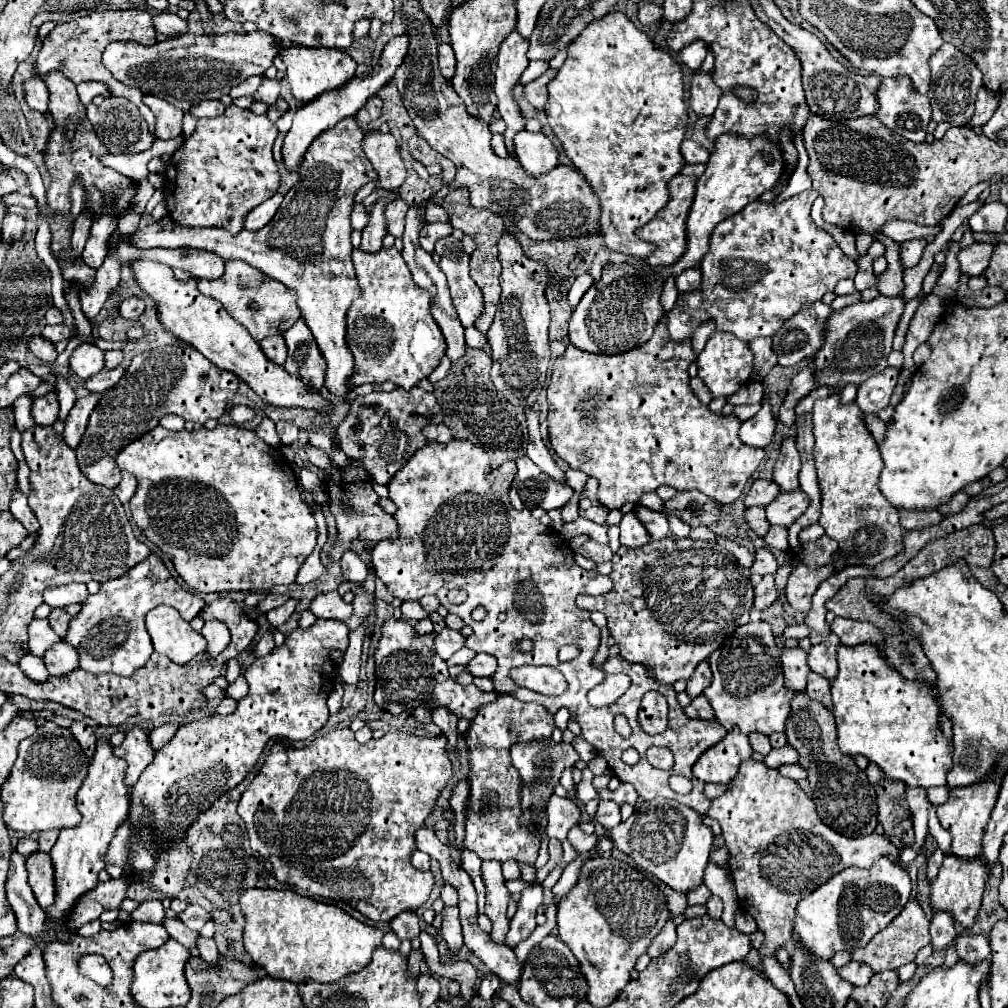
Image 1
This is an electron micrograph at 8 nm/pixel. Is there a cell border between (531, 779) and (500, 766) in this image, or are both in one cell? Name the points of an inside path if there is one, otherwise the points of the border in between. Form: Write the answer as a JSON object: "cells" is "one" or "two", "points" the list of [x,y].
{"cells":"two","points":[[519,817],[521,816],[521,806],[519,803],[521,780],[519,779],[518,771],[511,763],[510,748],[520,742],[539,740]]}

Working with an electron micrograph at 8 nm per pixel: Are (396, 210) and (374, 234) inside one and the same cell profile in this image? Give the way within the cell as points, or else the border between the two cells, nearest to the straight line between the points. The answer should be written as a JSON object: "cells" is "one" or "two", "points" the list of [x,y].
{"cells":"two","points":[[387,233],[385,216],[383,215],[383,207],[387,204],[387,201],[392,201],[395,197]]}

